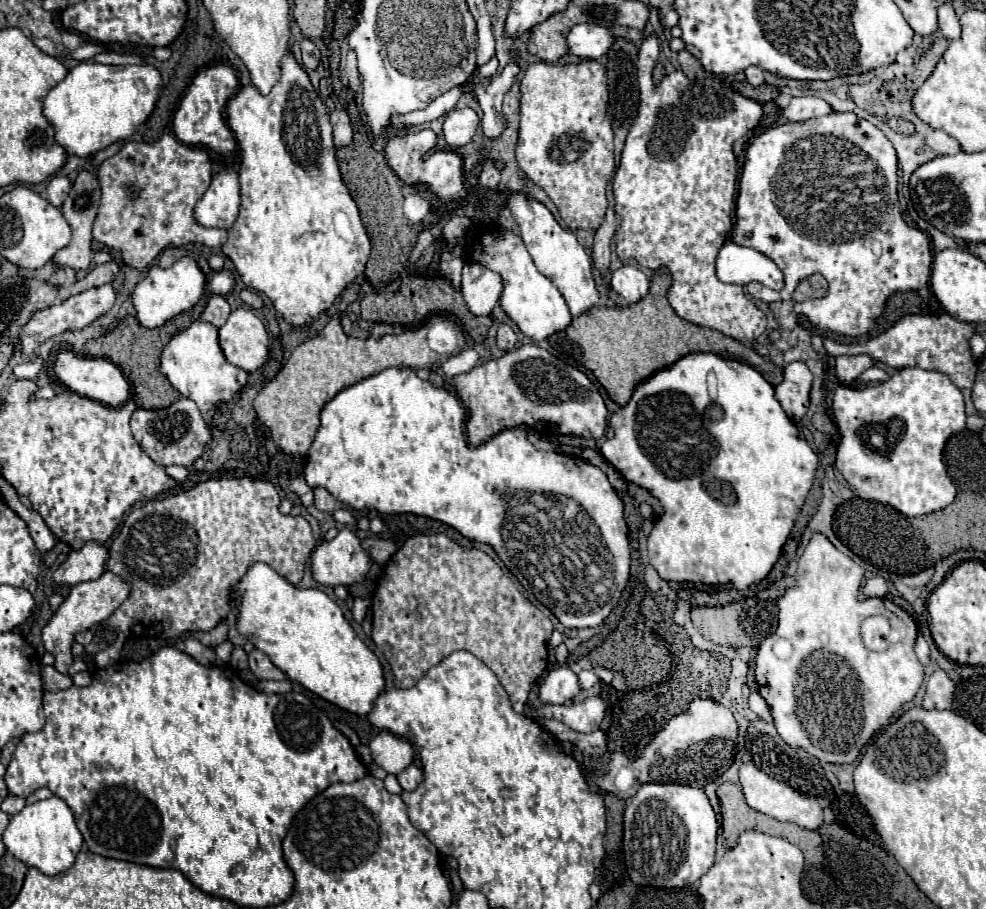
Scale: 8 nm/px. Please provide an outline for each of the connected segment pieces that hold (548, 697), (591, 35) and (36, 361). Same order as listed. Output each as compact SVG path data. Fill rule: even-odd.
M560 666L544 678L540 686L540 700L544 704L566 704L580 692L582 688L578 684L578 676L570 668Z
M578 24L568 34L568 48L580 58L598 60L608 54L616 36L612 30L598 24Z
M34 356L32 360L26 360L26 362L22 362L22 364L18 364L18 366L14 366L14 376L18 376L18 378L38 378L38 374L44 370L44 358L42 356Z

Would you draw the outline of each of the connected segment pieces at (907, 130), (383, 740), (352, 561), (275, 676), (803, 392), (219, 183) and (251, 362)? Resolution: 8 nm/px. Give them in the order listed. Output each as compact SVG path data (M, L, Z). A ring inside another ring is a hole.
M890 118L888 124L900 134L912 134L912 130L914 130L914 124L910 120L906 120L906 118Z
M380 732L370 742L370 750L372 750L374 762L390 774L400 774L404 768L412 764L412 758L414 758L412 744L390 732Z
M342 528L334 540L318 544L310 554L310 560L312 578L318 584L328 586L350 586L360 582L370 568L368 554L362 550L356 534L348 528Z
M254 650L250 654L250 670L258 680L286 680L286 674L276 668L270 658L260 650Z
M792 362L784 368L784 380L776 386L776 400L782 404L784 412L800 422L808 412L812 388L812 372L804 362Z
M222 170L198 200L194 218L206 228L230 228L240 212L240 182L234 170Z
M240 306L220 328L220 346L230 364L254 372L268 358L268 334L252 308Z

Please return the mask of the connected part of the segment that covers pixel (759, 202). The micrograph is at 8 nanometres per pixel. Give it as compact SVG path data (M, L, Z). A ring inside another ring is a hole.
M834 112L806 122L786 122L762 132L746 150L732 240L740 246L764 250L764 254L784 272L786 284L782 290L772 290L758 282L750 282L746 286L748 294L766 304L790 300L798 282L818 272L828 280L828 294L818 298L816 304L794 304L794 312L804 314L814 326L828 332L854 338L868 334L876 326L874 320L882 314L892 292L928 286L932 268L930 238L904 222L896 186L898 164L892 142L872 122L856 114ZM778 234L792 234L792 238L780 240Z

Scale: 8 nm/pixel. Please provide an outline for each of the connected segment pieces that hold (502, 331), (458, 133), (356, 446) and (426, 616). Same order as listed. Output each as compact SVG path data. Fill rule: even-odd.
M500 324L498 326L498 334L496 334L496 344L504 352L512 350L516 346L516 332L508 324Z
M454 108L446 114L446 122L442 126L444 138L450 146L464 146L472 140L478 124L480 118L472 108Z
M388 368L380 374L374 374L370 378L364 378L362 382L342 390L340 394L336 394L322 410L320 414L320 428L316 432L316 438L310 446L308 452L308 462L304 468L304 476L306 482L312 488L326 488L336 500L348 504L354 510L378 510L382 514L404 514L404 512L412 512L418 516L428 516L432 520L440 520L452 528L456 528L462 536L482 542L482 544L490 544L496 554L500 556L500 560L506 564L506 568L518 578L518 582L524 586L526 592L530 592L540 604L544 604L558 620L564 628L594 628L600 626L612 612L612 608L618 604L628 578L630 578L630 542L628 542L628 526L624 520L624 504L618 498L616 490L610 486L606 474L600 474L600 468L588 464L582 458L574 458L574 456L566 456L560 452L540 452L536 450L528 440L526 440L526 432L522 428L510 428L510 430L502 430L500 434L492 436L490 440L486 440L480 446L470 446L464 434L464 424L466 424L466 410L462 406L462 402L450 394L444 388L436 388L430 382L424 382L416 376L414 370L410 368Z
M416 534L416 536L410 536L404 542L404 546L388 560L388 564L384 568L384 574L380 576L378 586L374 590L374 596L372 596L372 640L382 650L386 662L390 664L390 670L392 670L392 676L394 676L394 686L396 688L412 688L442 658L446 658L448 654L452 654L456 650L466 650L466 652L472 652L476 658L480 658L498 676L500 684L504 686L504 690L510 696L512 708L518 714L522 714L522 710L524 710L524 706L528 702L528 692L530 692L532 684L546 670L546 662L548 662L548 638L550 636L552 636L552 622L528 598L524 598L520 594L520 590L514 586L514 582L502 572L502 568L488 554L484 554L482 550L476 550L476 548L466 550L466 548L458 546L456 542L452 542L446 534Z

